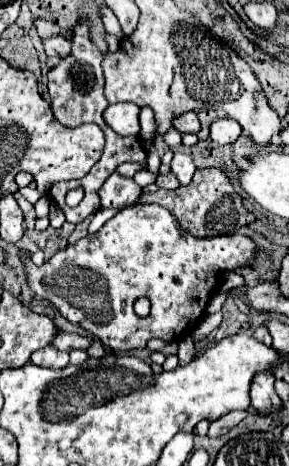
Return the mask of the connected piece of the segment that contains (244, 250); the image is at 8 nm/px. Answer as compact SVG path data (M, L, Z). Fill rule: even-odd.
M132 205L118 211L110 221L104 223L98 233L88 235L74 245L68 245L66 249L60 249L42 267L36 267L30 257L22 259L26 261L30 289L38 297L50 301L56 309L60 309L60 313L70 323L78 323L80 327L96 335L104 343L104 347L130 351L146 347L150 339L162 339L170 343L190 335L190 331L194 331L202 321L202 315L206 313L206 307L210 303L210 295L214 295L220 285L220 273L248 267L248 261L254 255L256 243L248 235L230 233L194 239L192 235L180 235L174 215L170 215L164 207L160 209L160 205ZM138 297L146 297L152 303L150 315L144 319L134 313L134 301Z

